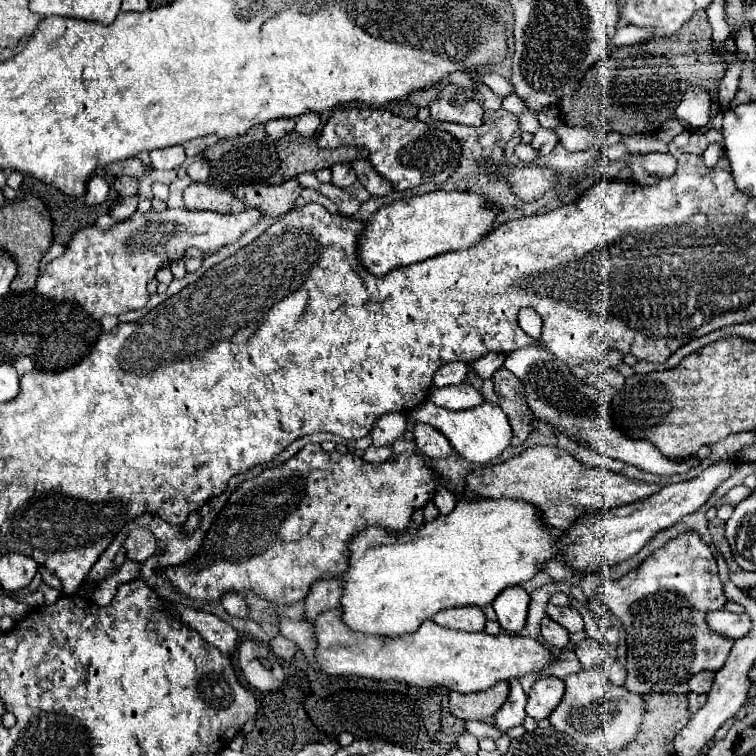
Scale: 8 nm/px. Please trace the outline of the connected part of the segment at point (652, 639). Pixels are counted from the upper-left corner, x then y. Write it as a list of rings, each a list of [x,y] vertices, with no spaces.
[[[696,530],[678,534],[652,552],[638,568],[602,586],[598,598],[626,628],[626,668],[632,668],[632,692],[668,692],[702,670],[718,672],[734,646],[734,640],[712,632],[704,624],[704,612],[724,608],[726,596],[714,554]]]

